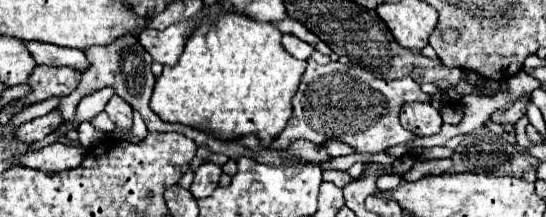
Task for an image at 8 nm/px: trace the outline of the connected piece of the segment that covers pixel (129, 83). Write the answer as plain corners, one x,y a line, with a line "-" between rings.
125,35
125,37
117,37
113,43
109,43
109,45
105,45
105,47
89,47
87,51
85,51
85,55
87,55
87,59
91,61
91,67
87,69
87,71
83,71
83,75
81,75
81,83
77,85
77,89
71,93
71,95
67,95
67,97
63,97
61,99
61,103
59,103
59,111
61,111
61,115
63,115
63,119
65,121
73,121
73,117
75,117
75,107
77,107
77,103
85,97
85,95
91,95
91,93
95,93
97,89
103,89
103,87
107,87
107,85
111,85
111,87
115,87
115,93
119,95
119,97
123,97
133,109
137,109
139,113
141,113
141,117
143,117
143,121
145,121
145,125
147,125
147,129
149,131
177,131
177,133
185,133
189,139
193,139
197,145
207,145
213,153
223,153
223,155
227,155
229,159
237,159
239,155
251,155
251,157
255,157
255,159
259,159
259,161
263,161
263,163
297,163
295,159
283,159
281,155
273,155
273,153
269,153
269,151
259,151
259,153
253,153
253,151
247,151
245,147
241,147
241,145
237,145
237,143
221,143
219,139
209,139
209,135
205,135
205,133
201,133
199,129
193,129
193,127
189,127
189,125
173,125
173,123
165,123
163,119
159,119
151,109
149,109
149,99
151,99
151,93
153,93
153,85
155,85
155,75
151,73
151,55
141,47
141,43
137,43
137,37
135,35

